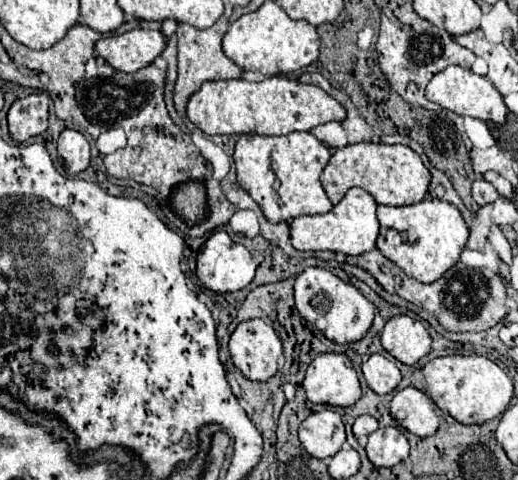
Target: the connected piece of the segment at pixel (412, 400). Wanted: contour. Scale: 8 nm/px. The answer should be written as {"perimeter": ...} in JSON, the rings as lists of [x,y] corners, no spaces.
{"perimeter":[[[405,387],[395,393],[395,397],[391,399],[391,417],[397,419],[399,411],[405,413],[399,423],[417,437],[429,437],[439,427],[435,403],[415,387]]]}

